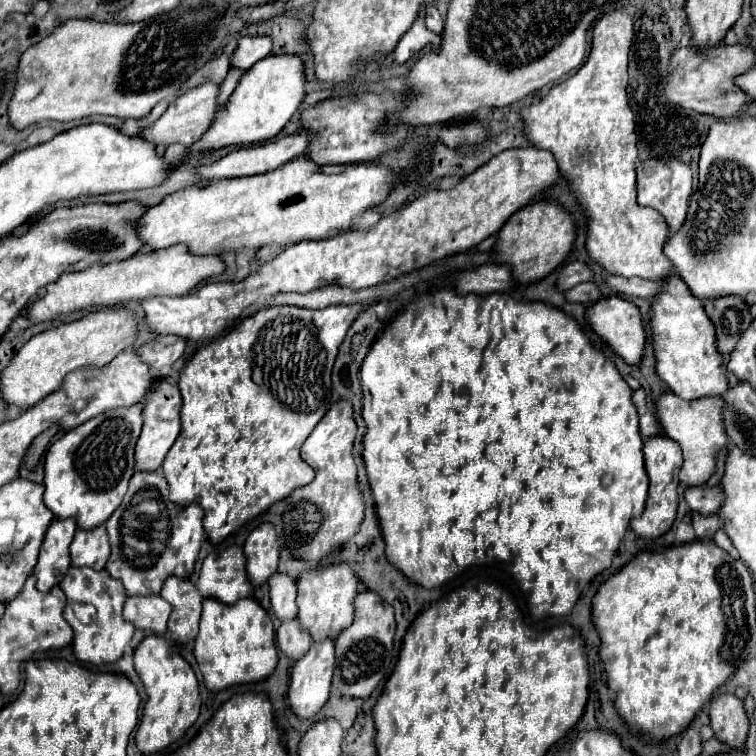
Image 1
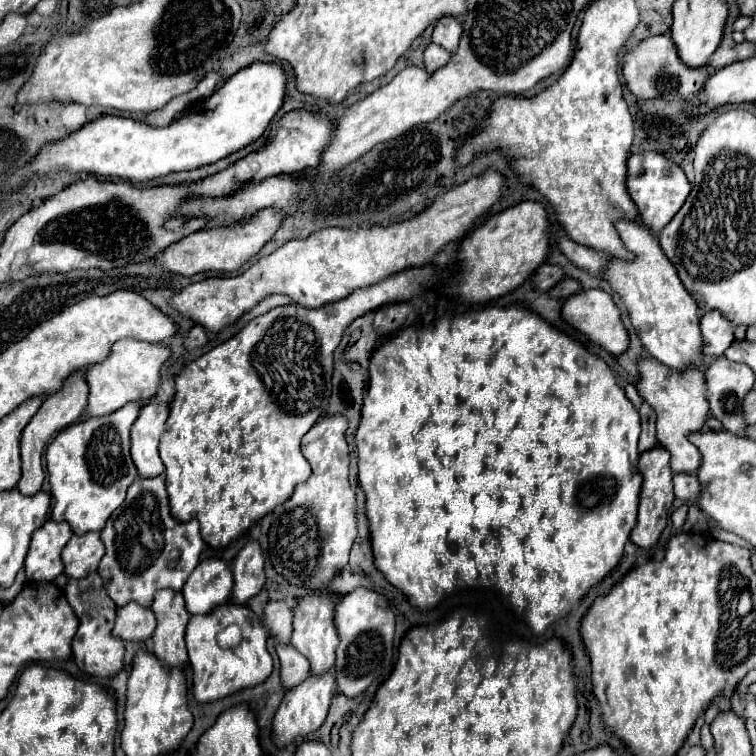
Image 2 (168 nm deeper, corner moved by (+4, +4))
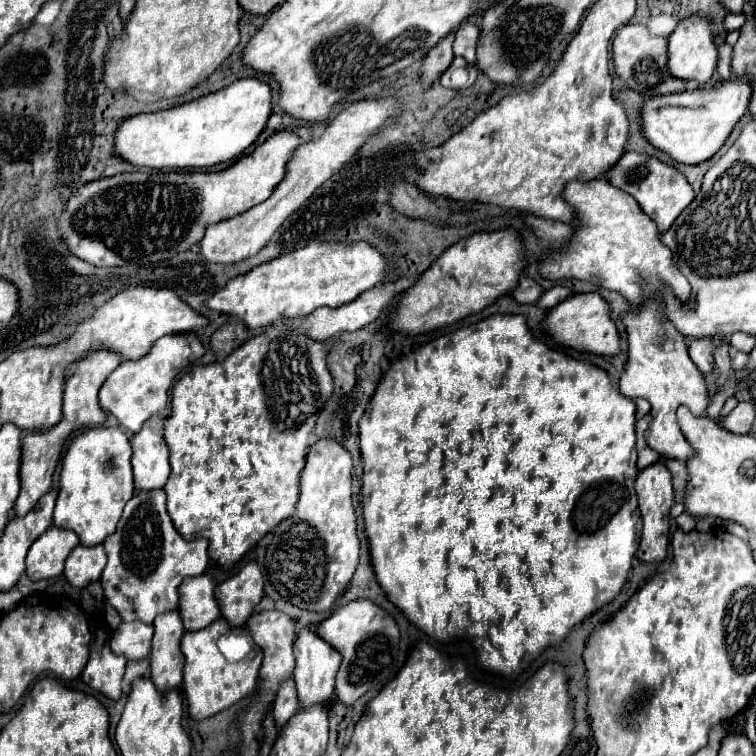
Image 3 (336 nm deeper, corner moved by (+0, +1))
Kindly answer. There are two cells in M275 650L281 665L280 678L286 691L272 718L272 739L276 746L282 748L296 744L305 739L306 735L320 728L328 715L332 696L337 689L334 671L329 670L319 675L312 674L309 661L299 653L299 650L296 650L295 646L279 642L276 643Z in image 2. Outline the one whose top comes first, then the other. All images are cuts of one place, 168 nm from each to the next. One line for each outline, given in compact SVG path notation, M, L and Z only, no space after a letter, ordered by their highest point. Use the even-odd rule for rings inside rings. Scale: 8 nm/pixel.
M276 643L275 650L280 660L280 678L284 689L303 682L311 673L310 663L303 654L290 643Z
M333 670L319 675L310 673L303 682L296 683L295 686L286 689L276 714L272 718L272 739L275 741L275 745L282 748L286 745L296 744L296 742L305 739L306 735L314 733L320 728L328 715L332 696L336 691Z

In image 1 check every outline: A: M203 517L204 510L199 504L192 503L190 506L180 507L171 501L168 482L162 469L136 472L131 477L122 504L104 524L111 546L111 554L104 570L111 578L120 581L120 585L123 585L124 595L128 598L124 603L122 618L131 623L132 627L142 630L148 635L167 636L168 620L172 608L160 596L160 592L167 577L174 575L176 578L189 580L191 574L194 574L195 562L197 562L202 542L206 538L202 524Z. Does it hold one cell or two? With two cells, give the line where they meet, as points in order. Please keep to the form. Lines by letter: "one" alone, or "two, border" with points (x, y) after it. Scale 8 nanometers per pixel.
A: two, border (159, 594), (133, 594), (128, 597)

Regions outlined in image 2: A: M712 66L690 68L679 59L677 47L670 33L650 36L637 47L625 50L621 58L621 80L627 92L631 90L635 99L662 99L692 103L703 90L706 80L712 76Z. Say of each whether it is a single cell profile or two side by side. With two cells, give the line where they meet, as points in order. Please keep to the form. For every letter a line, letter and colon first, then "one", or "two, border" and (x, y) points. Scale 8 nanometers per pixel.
A: one

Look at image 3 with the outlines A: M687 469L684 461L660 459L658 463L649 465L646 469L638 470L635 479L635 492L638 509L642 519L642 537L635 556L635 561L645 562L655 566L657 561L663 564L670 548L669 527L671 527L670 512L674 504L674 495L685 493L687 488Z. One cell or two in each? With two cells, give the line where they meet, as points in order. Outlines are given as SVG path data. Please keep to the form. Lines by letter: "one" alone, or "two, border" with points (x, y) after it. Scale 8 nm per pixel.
A: two, border (660, 459), (671, 475), (672, 487), (675, 493)

